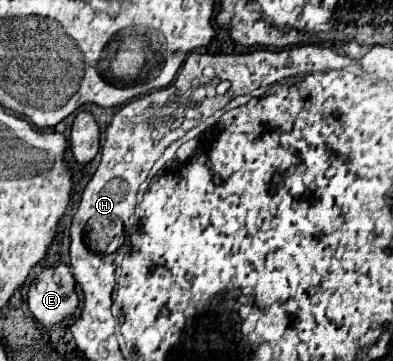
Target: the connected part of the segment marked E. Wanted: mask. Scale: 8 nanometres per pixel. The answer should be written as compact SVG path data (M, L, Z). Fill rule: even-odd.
M65 264L41 272L29 290L29 310L45 330L53 330L69 320L79 306L75 280Z

